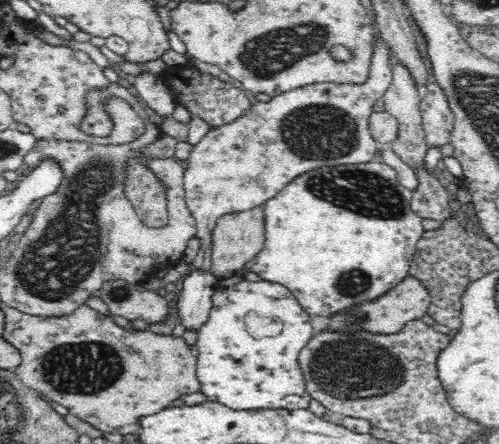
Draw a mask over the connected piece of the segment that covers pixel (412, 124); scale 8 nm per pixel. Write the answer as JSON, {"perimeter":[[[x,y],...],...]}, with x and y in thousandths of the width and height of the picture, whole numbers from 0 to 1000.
{"perimeter":[[[792,142],[792,169],[788,169],[788,187],[776,196],[768,227],[772,227],[772,250],[792,259],[800,268],[800,313],[784,327],[784,336],[800,349],[800,358],[824,376],[824,385],[832,390],[832,421],[824,426],[824,471],[844,489],[844,493],[876,493],[884,502],[896,502],[908,480],[900,475],[900,435],[892,430],[892,421],[884,417],[884,408],[868,394],[868,385],[860,385],[852,376],[852,354],[856,354],[856,336],[864,331],[856,322],[856,304],[852,304],[852,286],[848,286],[848,255],[844,255],[844,223],[848,209],[832,200],[824,169],[800,151]]]}

